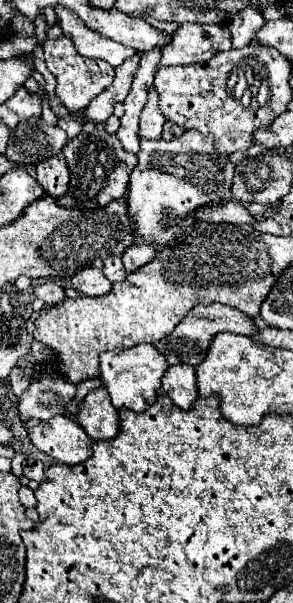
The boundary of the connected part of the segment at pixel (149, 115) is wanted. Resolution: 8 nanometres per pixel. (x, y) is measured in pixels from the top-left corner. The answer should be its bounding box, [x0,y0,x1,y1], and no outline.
[139,85,165,137]

